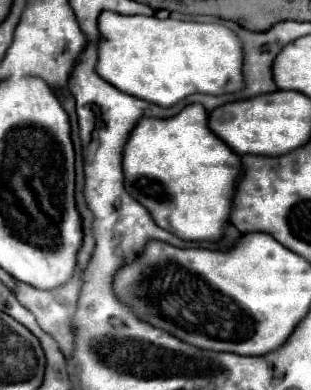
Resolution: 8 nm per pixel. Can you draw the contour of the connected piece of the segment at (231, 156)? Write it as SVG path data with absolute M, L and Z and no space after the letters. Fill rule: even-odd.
M200 103L188 105L170 119L146 119L138 121L138 129L132 129L130 141L124 149L124 185L136 201L140 201L152 215L152 219L166 231L184 241L220 241L230 223L234 205L234 193L244 173L242 157L234 153L226 143L212 133L208 125L208 113Z

